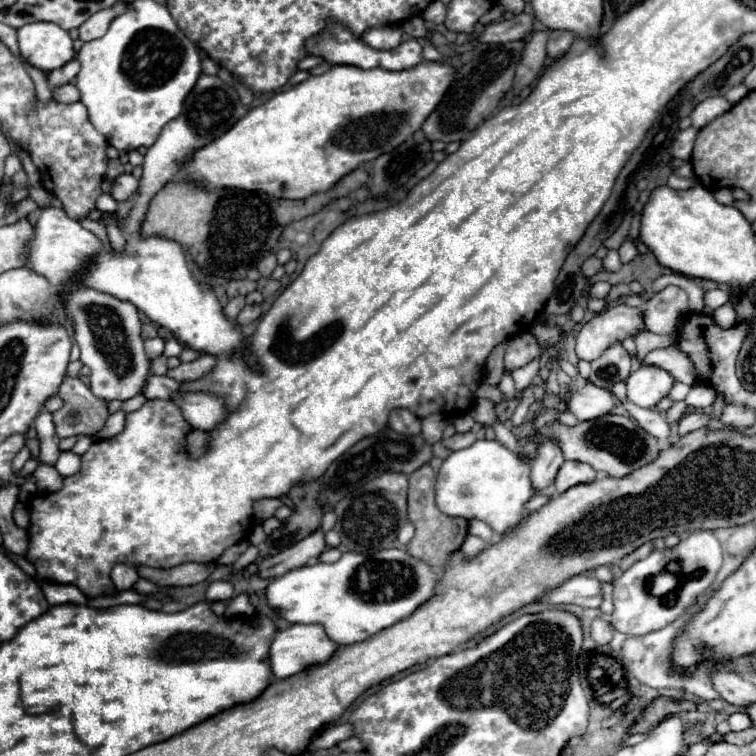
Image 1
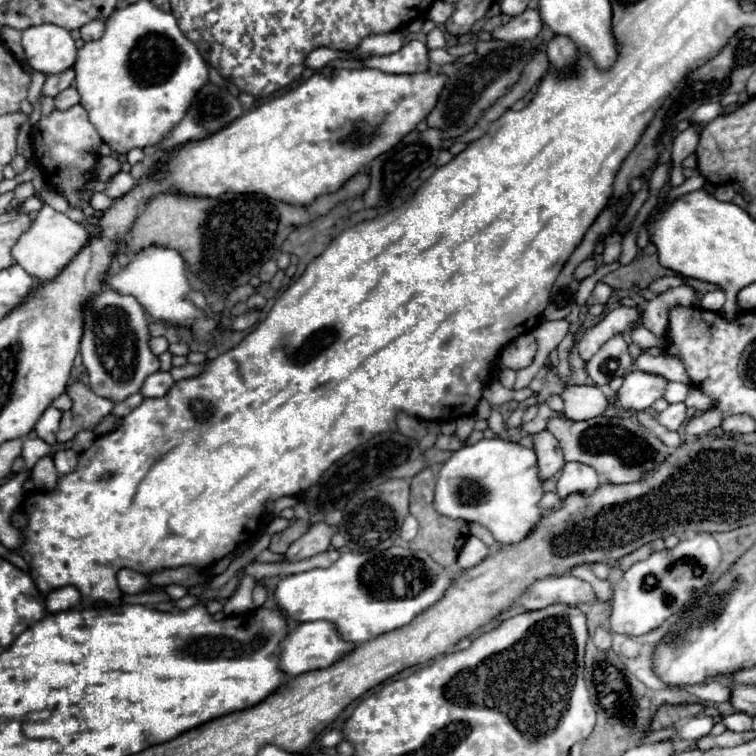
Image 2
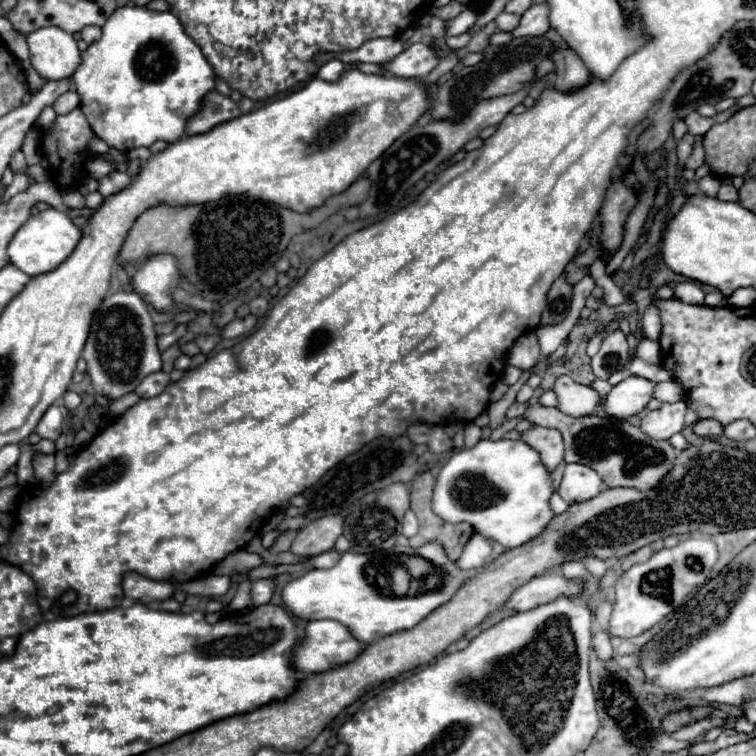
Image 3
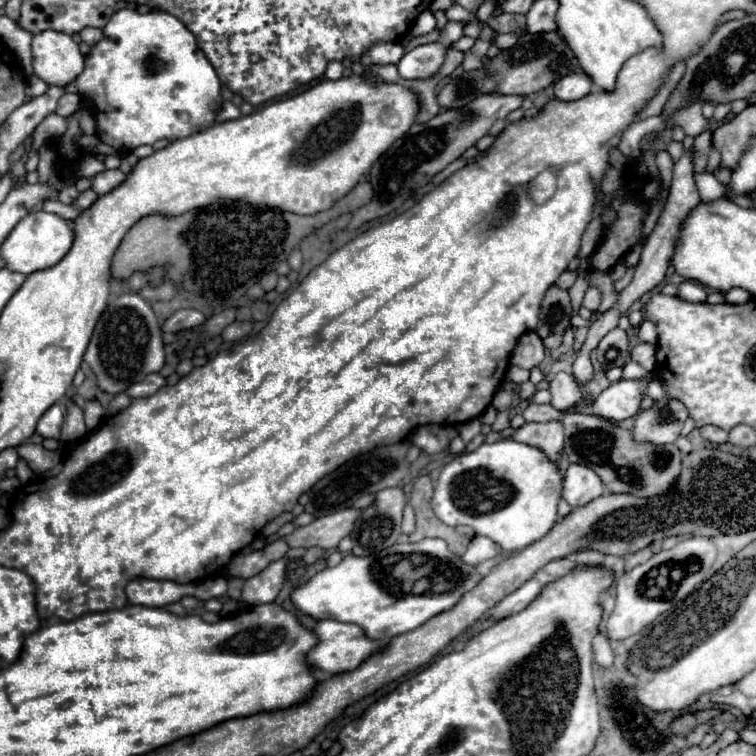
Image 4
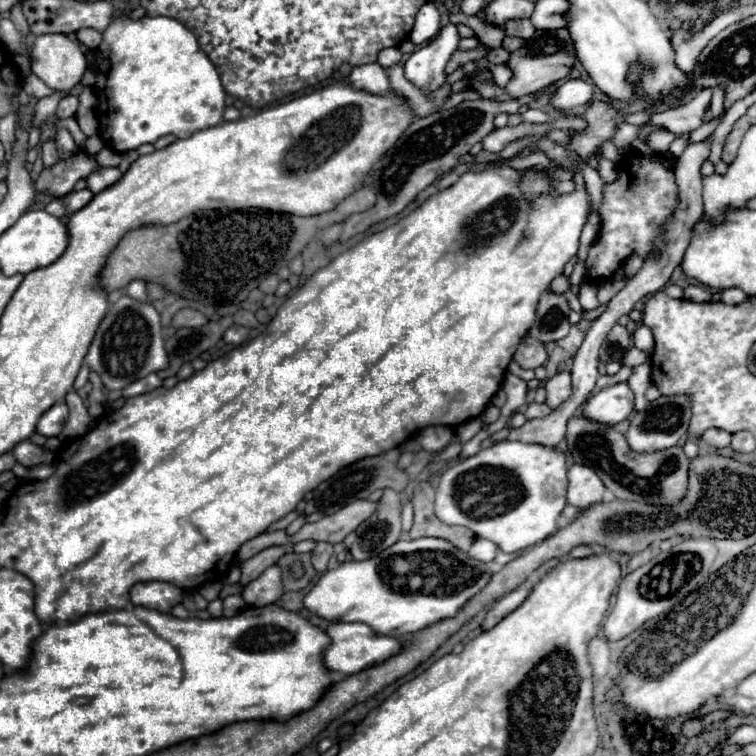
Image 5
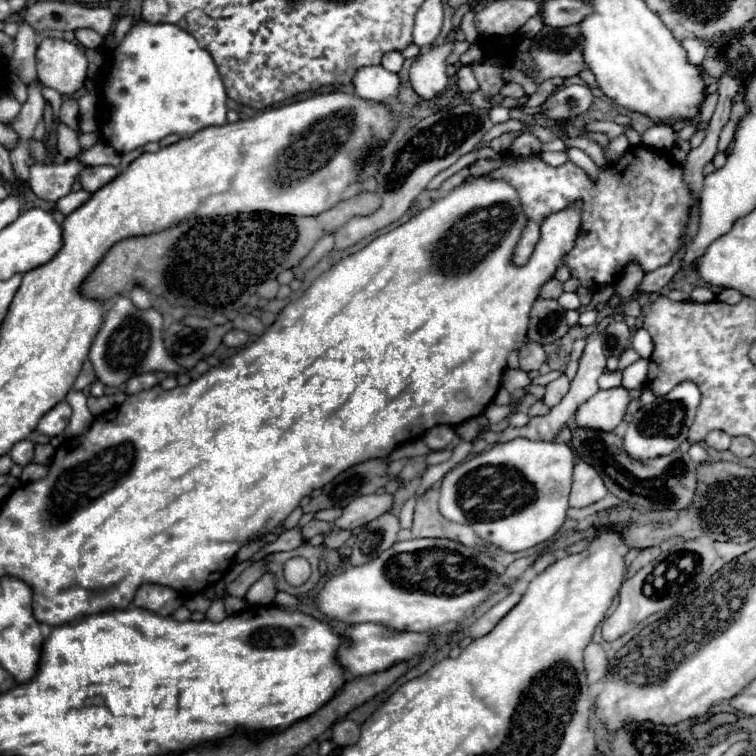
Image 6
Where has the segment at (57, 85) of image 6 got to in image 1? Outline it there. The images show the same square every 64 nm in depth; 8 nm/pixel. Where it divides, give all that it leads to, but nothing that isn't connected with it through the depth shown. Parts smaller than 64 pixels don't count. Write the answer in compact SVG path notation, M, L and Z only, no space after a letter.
M34 22L18 30L22 56L38 70L52 72L74 58L70 34L52 22Z

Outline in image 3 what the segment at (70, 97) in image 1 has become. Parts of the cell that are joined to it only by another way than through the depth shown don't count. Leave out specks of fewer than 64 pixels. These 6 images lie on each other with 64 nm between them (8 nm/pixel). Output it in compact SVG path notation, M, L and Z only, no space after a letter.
M66 92L56 100L56 104L52 108L56 110L56 114L68 114L78 106L80 106L80 96L76 92Z

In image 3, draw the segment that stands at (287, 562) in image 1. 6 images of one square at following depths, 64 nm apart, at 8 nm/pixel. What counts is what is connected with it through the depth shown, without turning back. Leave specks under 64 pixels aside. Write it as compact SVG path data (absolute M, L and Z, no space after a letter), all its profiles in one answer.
M324 516L312 520L304 528L298 530L294 538L294 548L290 548L296 556L316 556L334 548L338 536L344 532L344 518L338 516Z

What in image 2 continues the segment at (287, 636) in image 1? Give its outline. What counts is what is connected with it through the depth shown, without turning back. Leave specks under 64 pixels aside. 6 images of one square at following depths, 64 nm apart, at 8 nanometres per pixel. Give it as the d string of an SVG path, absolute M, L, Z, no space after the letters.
M324 620L300 624L280 644L280 650L282 650L280 668L288 676L300 676L316 668L328 668L328 664L334 664L336 660L340 660L340 656L346 656L348 652L352 652L352 648L356 648L356 644L348 644L348 640L340 640L340 636L336 636L336 628L332 628L332 624L324 624Z

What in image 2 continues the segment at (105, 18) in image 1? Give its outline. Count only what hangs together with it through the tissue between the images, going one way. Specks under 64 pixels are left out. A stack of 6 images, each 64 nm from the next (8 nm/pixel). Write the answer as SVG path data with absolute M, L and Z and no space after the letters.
M92 20L92 22L88 22L86 26L80 28L80 34L82 34L84 42L98 40L104 34L104 22L102 20Z

